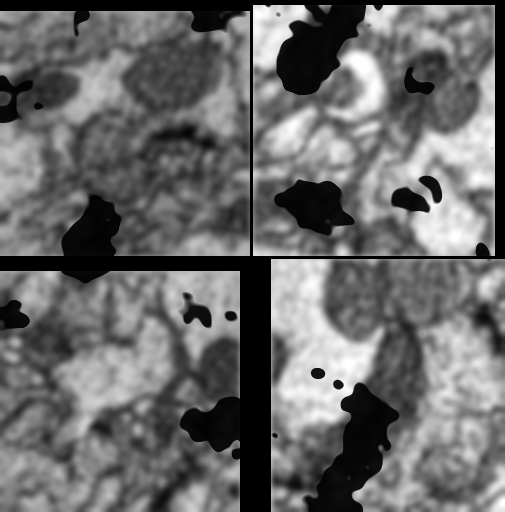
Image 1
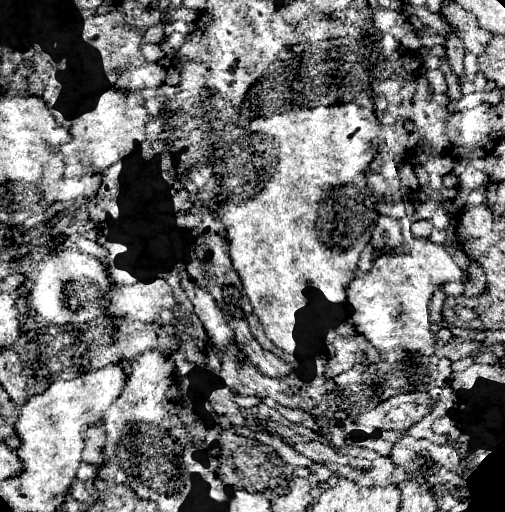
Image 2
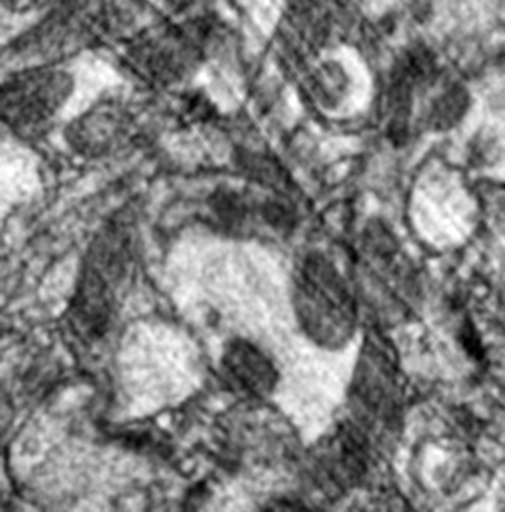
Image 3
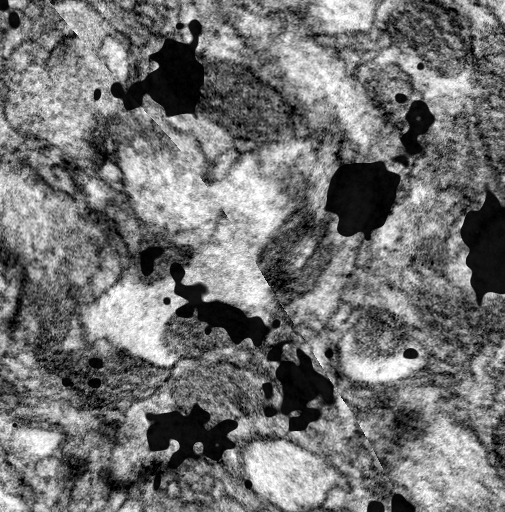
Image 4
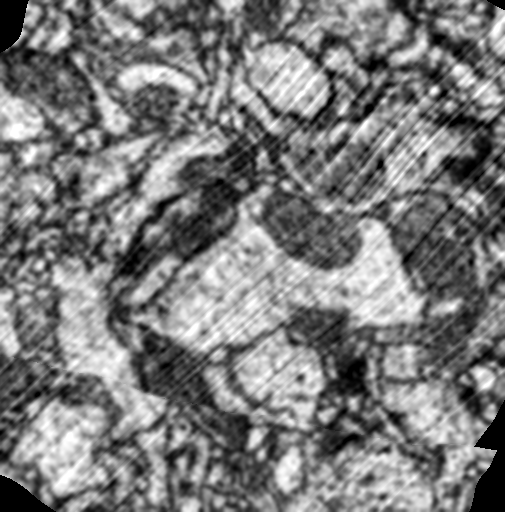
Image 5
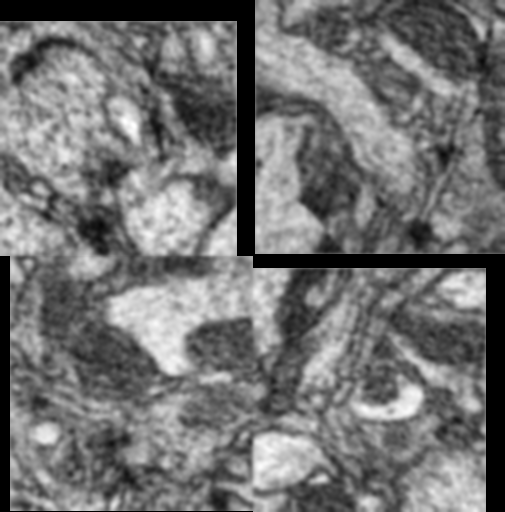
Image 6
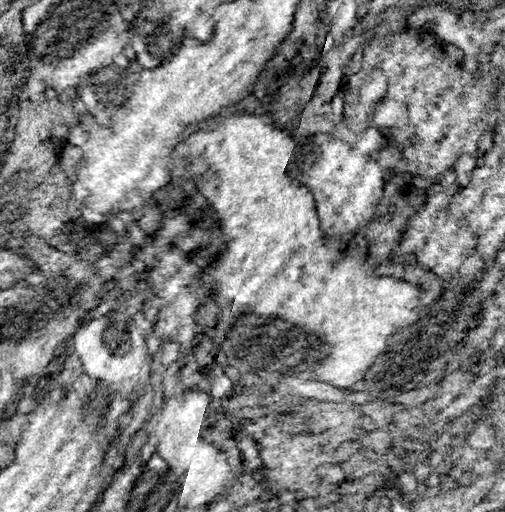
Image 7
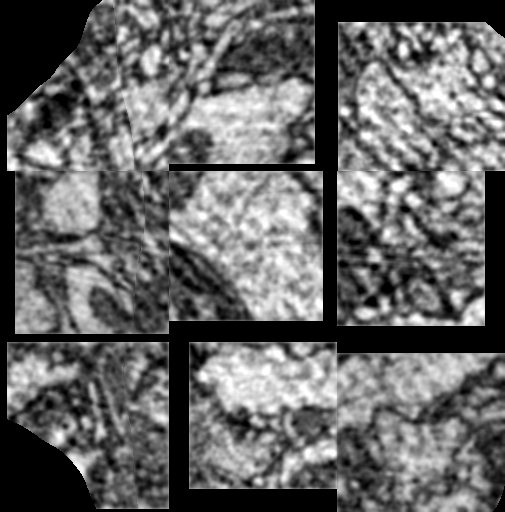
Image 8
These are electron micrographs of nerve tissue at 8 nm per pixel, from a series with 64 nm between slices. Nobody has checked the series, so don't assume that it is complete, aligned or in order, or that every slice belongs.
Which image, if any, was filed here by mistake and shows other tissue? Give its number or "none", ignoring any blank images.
none

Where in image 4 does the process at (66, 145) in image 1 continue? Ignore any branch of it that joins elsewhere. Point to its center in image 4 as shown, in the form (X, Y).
(389, 56)

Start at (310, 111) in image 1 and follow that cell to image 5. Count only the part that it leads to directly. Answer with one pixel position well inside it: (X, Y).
(118, 123)

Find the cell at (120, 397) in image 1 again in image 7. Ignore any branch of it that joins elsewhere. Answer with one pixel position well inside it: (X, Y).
(346, 186)

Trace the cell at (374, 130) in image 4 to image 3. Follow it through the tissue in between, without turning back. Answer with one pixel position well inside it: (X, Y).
(110, 167)

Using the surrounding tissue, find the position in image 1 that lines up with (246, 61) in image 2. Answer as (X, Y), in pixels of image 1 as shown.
(441, 364)

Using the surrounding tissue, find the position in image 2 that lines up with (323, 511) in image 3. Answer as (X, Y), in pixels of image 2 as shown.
(419, 49)

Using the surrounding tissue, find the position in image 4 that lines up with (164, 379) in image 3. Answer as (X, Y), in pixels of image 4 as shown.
(159, 189)

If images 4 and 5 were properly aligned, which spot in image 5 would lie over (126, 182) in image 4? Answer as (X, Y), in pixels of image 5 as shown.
(317, 405)

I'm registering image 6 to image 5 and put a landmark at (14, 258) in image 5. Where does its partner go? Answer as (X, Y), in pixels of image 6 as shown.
(448, 147)

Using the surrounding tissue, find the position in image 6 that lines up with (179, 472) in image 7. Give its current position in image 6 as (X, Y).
(291, 489)

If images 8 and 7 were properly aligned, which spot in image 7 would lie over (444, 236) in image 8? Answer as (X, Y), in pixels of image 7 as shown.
(347, 91)

